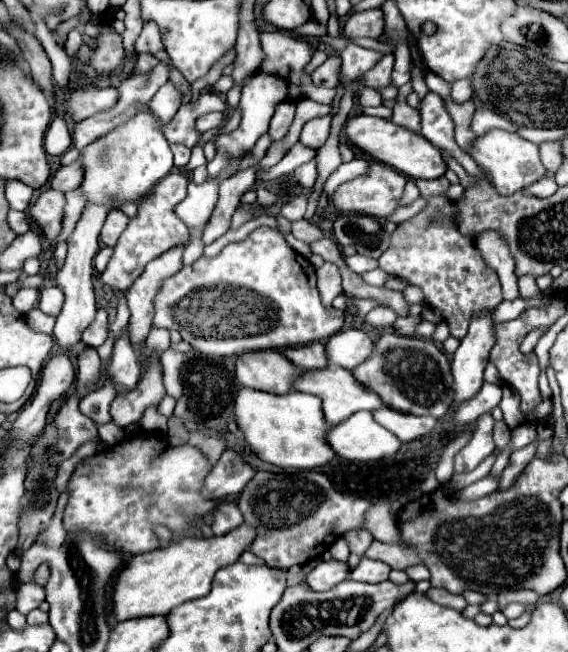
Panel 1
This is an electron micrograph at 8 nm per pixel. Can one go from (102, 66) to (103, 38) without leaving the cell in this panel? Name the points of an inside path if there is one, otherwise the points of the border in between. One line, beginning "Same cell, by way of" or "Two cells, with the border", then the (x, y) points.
Same cell, by way of (102, 52)

